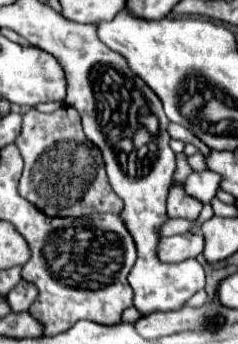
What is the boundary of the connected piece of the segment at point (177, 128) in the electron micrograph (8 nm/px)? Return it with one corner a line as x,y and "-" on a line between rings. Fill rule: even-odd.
170,123
170,125
168,125
168,135
170,135
172,139
180,139
180,141
184,141
184,143
192,143
192,145
196,145
196,147
200,149
202,155
208,155
208,153
210,153
210,147
206,147
196,135
192,135
192,133
190,133
186,127
182,127
182,125

